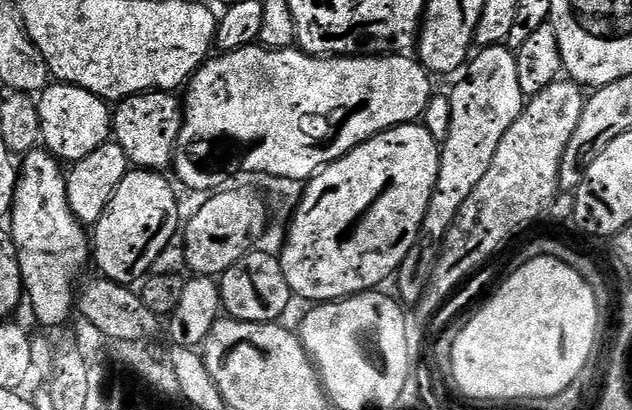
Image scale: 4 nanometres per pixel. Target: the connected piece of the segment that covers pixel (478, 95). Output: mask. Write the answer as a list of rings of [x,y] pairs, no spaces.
[[[508,47],[479,49],[471,57],[467,72],[468,77],[458,81],[456,89],[450,92],[450,134],[446,134],[442,142],[438,182],[432,191],[422,229],[423,235],[435,242],[443,241],[458,210],[462,210],[462,202],[470,198],[474,186],[478,186],[486,170],[490,170],[490,162],[494,162],[494,154],[498,154],[498,142],[502,142],[506,130],[514,126],[526,103],[522,86],[518,86],[516,53]]]

